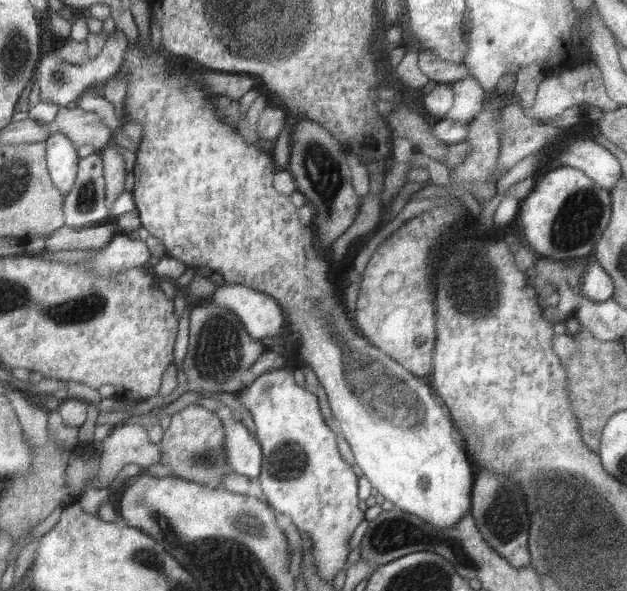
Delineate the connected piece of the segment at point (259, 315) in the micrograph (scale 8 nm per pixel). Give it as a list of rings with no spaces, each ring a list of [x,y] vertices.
[[[224,284],[209,301],[234,309],[256,339],[276,336],[286,328],[286,309],[266,291],[242,284]]]

